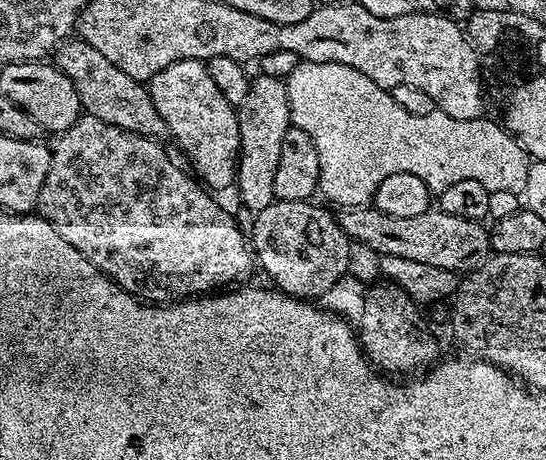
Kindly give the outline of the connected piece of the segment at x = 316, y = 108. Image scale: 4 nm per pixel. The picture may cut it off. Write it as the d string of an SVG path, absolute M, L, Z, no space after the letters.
M299 61L289 62L280 74L280 88L282 90L282 106L286 112L285 120L289 122L289 124L300 127L304 131L304 135L308 135L308 140L312 142L312 151L316 155L314 193L320 198L321 204L329 207L331 210L362 208L362 210L365 210L367 208L365 205L368 204L369 201L371 204L372 194L377 190L379 181L381 181L383 177L387 177L389 173L395 173L396 171L415 173L431 187L447 185L456 179L468 179L484 190L495 189L496 191L508 191L515 195L521 194L522 192L524 179L530 170L526 156L522 154L520 147L514 145L513 141L510 140L505 132L493 129L481 116L470 117L471 115L463 115L461 113L431 111L428 115L417 119L409 117L408 115L404 115L404 111L400 111L400 107L396 107L396 103L392 103L389 92L380 90L372 83L360 79L360 75L356 75L356 71L348 71L344 67L332 67L331 65L300 63Z

